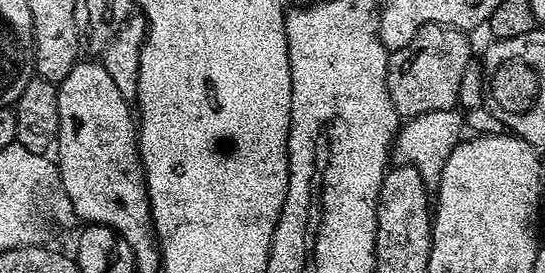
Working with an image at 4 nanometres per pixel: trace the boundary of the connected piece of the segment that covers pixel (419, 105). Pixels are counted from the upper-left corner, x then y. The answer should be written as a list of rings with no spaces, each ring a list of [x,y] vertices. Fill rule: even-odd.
[[[428,24],[421,28],[411,43],[389,54],[386,82],[389,98],[401,118],[419,117],[436,110],[457,106],[460,79],[471,64],[469,37],[454,26]]]

